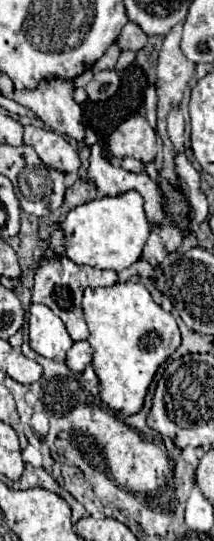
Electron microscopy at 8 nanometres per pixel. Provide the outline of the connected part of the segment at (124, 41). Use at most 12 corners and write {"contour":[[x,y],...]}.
{"contour":[[134,22],[122,28],[118,46],[122,51],[142,50],[146,34]]}

